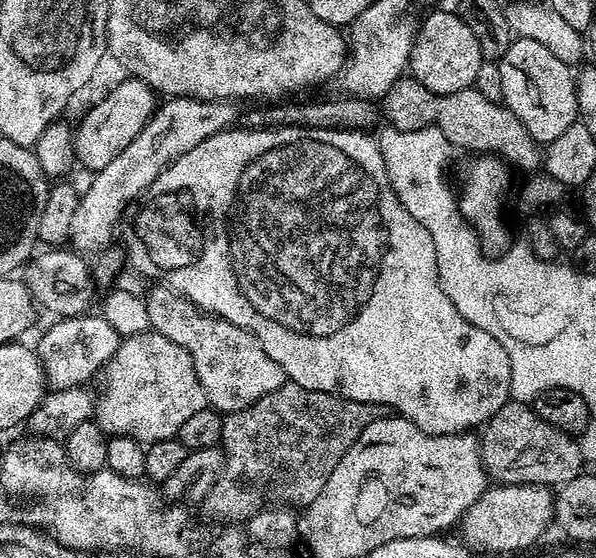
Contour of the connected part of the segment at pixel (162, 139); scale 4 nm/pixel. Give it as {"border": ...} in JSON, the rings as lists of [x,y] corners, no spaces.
{"border":[[[194,96],[166,99],[145,123],[143,130],[135,134],[131,146],[127,146],[127,150],[120,152],[115,159],[107,162],[107,166],[103,166],[103,170],[95,173],[91,190],[81,193],[81,201],[75,210],[72,247],[81,254],[96,254],[110,247],[125,207],[133,199],[136,201],[144,197],[151,182],[155,182],[155,178],[159,178],[159,174],[163,174],[163,170],[167,170],[175,158],[199,146],[199,142],[234,127],[239,120],[237,108],[238,105],[231,100],[200,100]]]}

